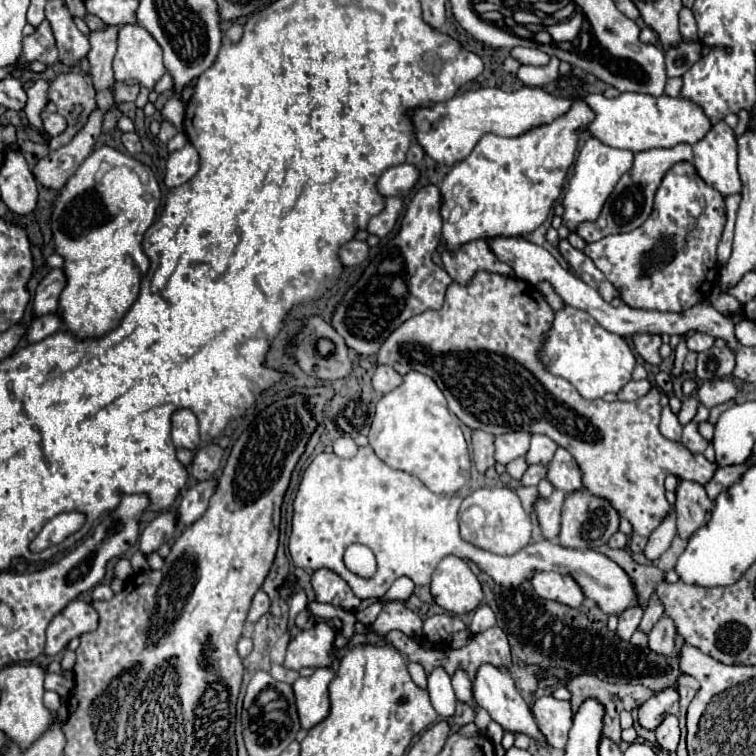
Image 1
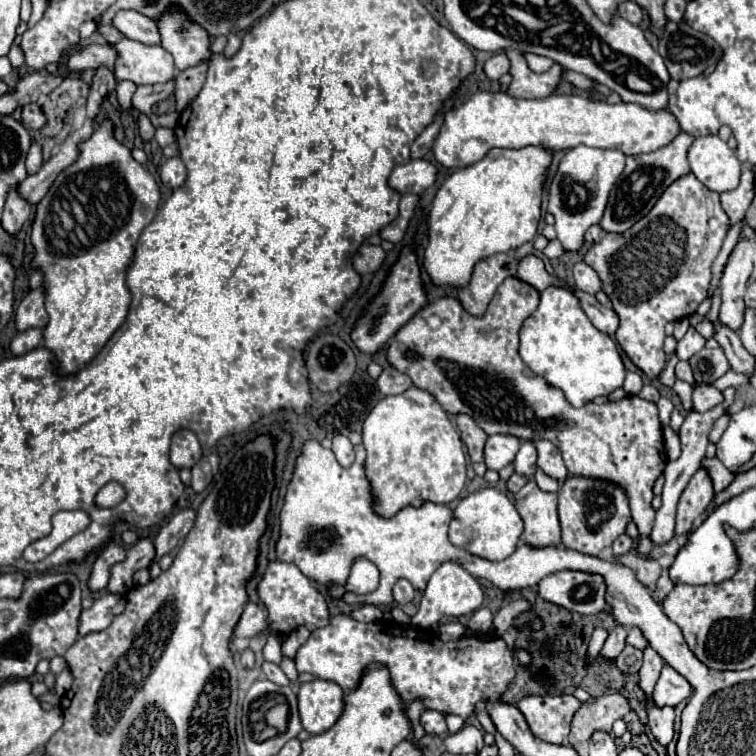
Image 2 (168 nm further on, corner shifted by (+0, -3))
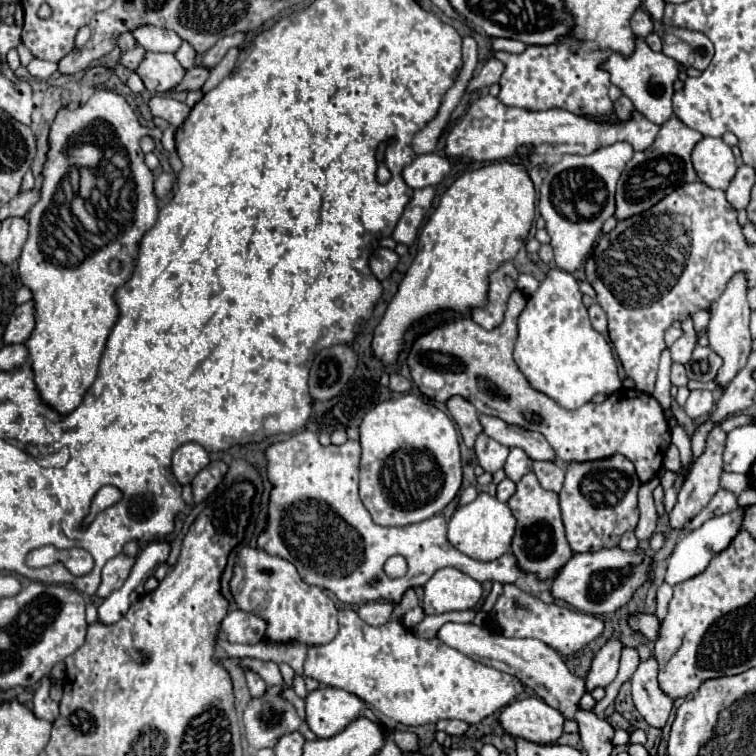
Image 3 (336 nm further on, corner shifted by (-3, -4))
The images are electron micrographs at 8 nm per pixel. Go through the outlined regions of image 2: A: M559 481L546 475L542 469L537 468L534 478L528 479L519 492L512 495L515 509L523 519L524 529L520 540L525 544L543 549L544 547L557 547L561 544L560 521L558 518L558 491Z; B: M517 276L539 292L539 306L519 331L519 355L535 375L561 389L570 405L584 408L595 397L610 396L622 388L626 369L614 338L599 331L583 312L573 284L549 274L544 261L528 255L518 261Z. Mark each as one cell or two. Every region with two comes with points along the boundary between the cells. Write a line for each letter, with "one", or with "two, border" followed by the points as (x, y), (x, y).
A: two, border (534, 477), (534, 481), (543, 490), (557, 492)
B: two, border (567, 282), (562, 285), (549, 284), (539, 292)

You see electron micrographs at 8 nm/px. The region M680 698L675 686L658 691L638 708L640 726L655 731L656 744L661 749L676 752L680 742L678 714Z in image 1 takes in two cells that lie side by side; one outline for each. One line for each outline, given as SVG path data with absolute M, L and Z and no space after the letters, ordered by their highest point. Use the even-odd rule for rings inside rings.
M675 686L658 691L657 695L651 696L641 707L638 708L638 721L640 726L647 730L656 730L664 718L677 715L680 698Z
M676 715L664 718L663 722L660 722L654 731L658 747L669 753L677 751L680 742L680 728Z

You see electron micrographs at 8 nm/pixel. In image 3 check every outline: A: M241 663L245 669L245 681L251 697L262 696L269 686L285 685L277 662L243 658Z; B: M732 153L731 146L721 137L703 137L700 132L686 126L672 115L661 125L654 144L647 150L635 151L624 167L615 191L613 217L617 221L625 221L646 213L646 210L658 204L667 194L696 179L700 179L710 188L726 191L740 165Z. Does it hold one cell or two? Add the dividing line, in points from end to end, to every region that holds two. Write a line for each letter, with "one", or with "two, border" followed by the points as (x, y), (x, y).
A: two, border (245, 669), (252, 669), (267, 686)
B: two, border (703, 137), (693, 146), (690, 152), (691, 164), (697, 178)

